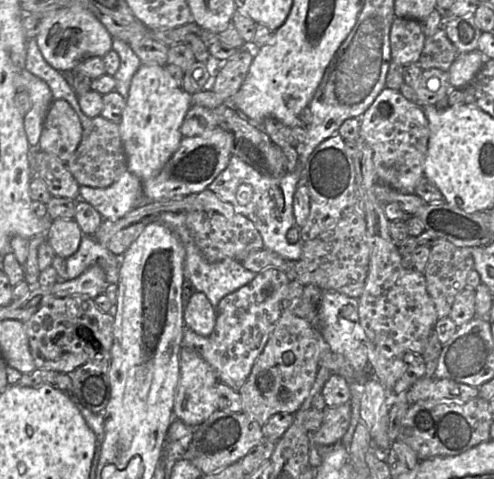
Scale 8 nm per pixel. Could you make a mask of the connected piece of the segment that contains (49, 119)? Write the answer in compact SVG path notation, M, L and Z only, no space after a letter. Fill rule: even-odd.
M54 100L44 120L40 149L66 163L78 148L82 135L82 124L73 107L66 100Z

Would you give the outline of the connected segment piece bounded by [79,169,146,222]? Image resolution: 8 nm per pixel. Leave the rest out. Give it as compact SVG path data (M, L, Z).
M128 169L106 188L79 187L79 198L92 205L104 220L117 221L145 202L142 181Z

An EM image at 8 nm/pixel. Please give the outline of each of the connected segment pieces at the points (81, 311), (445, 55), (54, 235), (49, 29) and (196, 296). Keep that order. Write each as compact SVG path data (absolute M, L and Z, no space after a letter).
M88 296L57 298L42 306L24 322L30 352L36 369L48 369L71 374L76 368L96 358L109 358L113 344L114 316L101 312Z
M441 26L434 35L425 38L417 63L422 70L437 68L447 71L458 54Z
M56 219L45 233L46 241L52 247L55 255L68 258L79 248L83 234L73 219Z
M71 6L55 10L40 19L36 41L50 66L60 72L70 72L87 57L104 57L112 50L113 37L88 8Z
M196 291L184 306L183 320L185 328L200 336L209 336L215 327L216 308L205 294Z

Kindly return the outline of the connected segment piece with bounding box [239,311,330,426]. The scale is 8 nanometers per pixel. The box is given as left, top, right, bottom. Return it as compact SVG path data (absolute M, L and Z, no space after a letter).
M293 311L282 312L251 373L239 390L242 412L261 426L276 413L295 414L311 391L320 367L320 357L328 349L329 345L314 324L296 316Z

